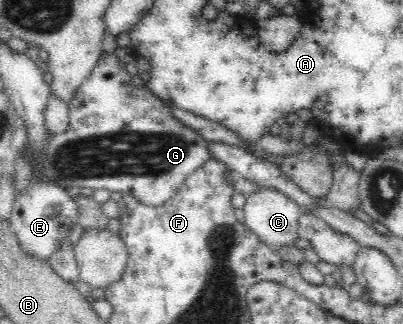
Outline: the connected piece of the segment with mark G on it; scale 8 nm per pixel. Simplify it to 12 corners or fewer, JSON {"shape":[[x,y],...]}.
{"shape":[[103,51],[37,159],[64,189],[170,201],[206,140]]}

